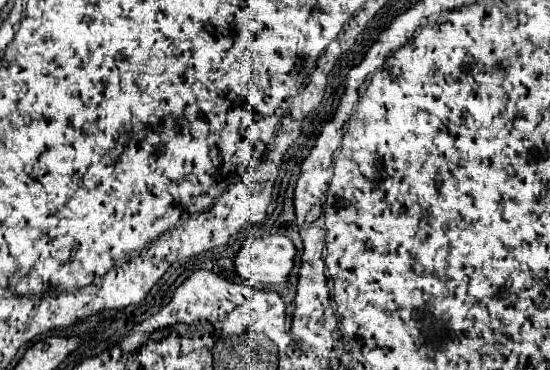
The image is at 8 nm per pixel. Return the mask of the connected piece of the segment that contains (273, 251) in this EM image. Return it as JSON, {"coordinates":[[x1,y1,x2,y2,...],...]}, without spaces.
{"coordinates":[[268,235,248,241,238,257,236,271,252,283,282,283,294,267,294,243,284,235]]}

